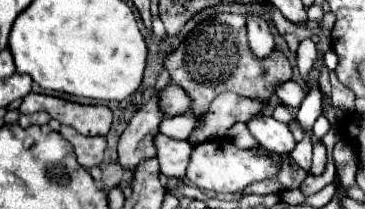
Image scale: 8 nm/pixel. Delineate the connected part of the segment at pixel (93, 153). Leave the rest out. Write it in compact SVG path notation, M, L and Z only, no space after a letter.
M60 126L58 132L64 140L72 142L74 152L78 156L78 162L84 168L100 166L100 162L104 158L104 148L106 148L106 138L104 136L82 136L76 130L72 130L70 126Z

